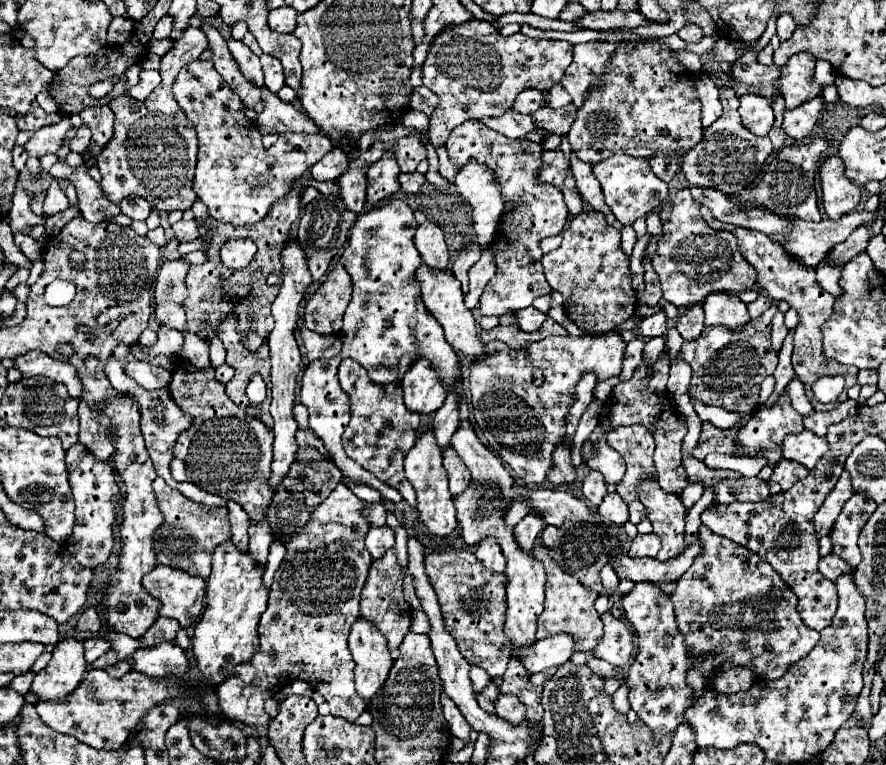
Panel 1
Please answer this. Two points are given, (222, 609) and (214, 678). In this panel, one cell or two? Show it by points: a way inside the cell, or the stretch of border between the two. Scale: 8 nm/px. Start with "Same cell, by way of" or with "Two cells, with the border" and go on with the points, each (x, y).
Same cell, by way of (208, 653), (214, 668)

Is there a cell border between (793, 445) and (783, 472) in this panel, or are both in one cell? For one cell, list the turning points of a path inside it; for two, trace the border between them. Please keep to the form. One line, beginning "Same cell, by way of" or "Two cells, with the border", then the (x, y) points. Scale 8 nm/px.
Two cells, with the border (783, 458), (789, 459), (790, 461), (796, 461), (796, 463), (801, 463), (802, 465), (804, 465), (804, 467), (806, 467), (806, 469), (809, 470)

